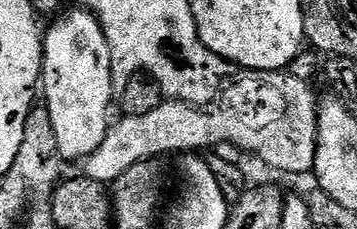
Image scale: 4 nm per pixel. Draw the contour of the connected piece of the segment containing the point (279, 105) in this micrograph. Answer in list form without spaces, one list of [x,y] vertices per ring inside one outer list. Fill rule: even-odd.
[[[247,70],[242,73],[243,77],[236,84],[226,85],[225,91],[218,97],[214,106],[206,108],[185,104],[181,100],[167,100],[160,104],[157,110],[149,110],[149,114],[123,116],[116,124],[114,121],[108,127],[105,138],[97,146],[97,150],[93,150],[93,154],[89,154],[82,161],[82,175],[110,186],[117,178],[121,178],[121,174],[125,174],[125,170],[129,170],[129,166],[137,166],[137,162],[155,160],[166,152],[195,154],[203,150],[199,148],[211,148],[214,144],[232,144],[243,152],[252,152],[261,163],[268,164],[279,172],[292,172],[295,176],[301,175],[302,172],[310,173],[314,169],[317,154],[319,100],[314,90],[301,77],[290,76],[291,74],[287,70],[278,72]]]

